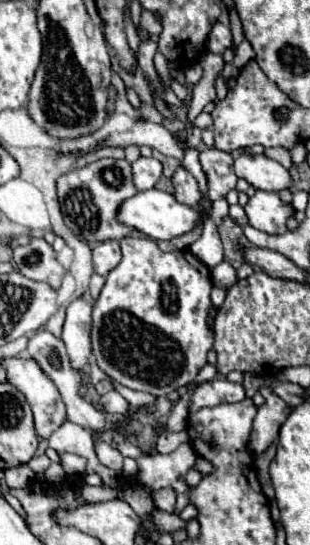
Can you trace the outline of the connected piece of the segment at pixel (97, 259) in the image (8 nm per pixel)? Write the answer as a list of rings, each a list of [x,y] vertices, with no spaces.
[[[117,241],[99,243],[93,247],[93,269],[97,275],[107,275],[121,261],[121,249]]]

